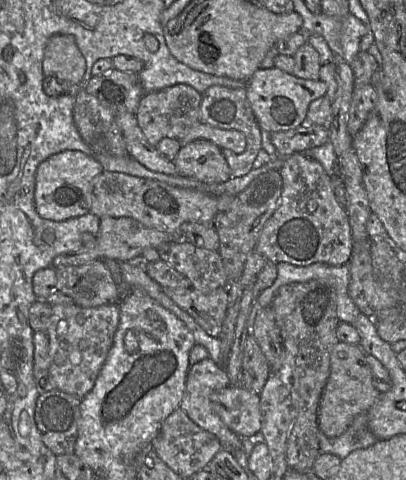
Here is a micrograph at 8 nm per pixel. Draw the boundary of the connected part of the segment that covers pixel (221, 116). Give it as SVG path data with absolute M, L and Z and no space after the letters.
M219 85L209 87L201 94L199 122L218 129L241 132L246 141L245 150L240 154L236 154L229 149L221 149L221 153L228 164L230 178L244 176L252 170L252 164L262 147L261 129L246 99L245 88L233 89Z

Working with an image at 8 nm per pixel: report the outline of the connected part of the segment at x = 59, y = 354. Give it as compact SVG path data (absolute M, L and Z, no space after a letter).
M76 304L52 306L46 334L49 338L49 375L57 390L82 399L93 389L113 345L119 320L118 304L93 308L83 308Z

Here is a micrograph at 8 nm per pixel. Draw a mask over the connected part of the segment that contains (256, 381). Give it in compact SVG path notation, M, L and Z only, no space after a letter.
M250 334L244 349L241 380L238 386L247 388L259 395L268 380L270 372L271 367L265 355L256 339Z

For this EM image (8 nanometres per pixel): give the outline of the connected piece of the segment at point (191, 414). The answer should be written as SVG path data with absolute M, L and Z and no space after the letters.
M210 357L203 359L190 366L187 378L185 393L180 405L180 409L185 411L188 417L202 429L215 435L222 448L233 453L242 447L242 439L238 434L229 429L223 421L216 415L210 403L210 395L219 390L230 386L228 373L217 365Z

